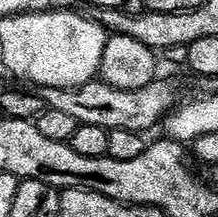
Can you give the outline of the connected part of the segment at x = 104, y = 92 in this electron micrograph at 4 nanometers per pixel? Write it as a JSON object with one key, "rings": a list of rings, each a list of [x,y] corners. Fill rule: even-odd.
{"rings":[[[159,77],[157,80],[149,82],[148,85],[144,88],[136,88],[135,90],[121,90],[120,88],[112,88],[112,84],[108,84],[107,82],[103,82],[101,80],[95,80],[89,82],[88,84],[84,84],[83,86],[73,86],[72,88],[48,88],[47,86],[43,86],[41,87],[40,93],[43,103],[45,103],[45,105],[49,107],[49,109],[55,110],[56,112],[64,112],[68,116],[74,117],[74,119],[78,121],[79,126],[95,126],[96,128],[104,128],[108,131],[125,128],[127,132],[136,132],[137,134],[145,135],[147,133],[146,130],[152,129],[153,126],[161,127],[163,123],[165,123],[167,114],[169,114],[171,110],[175,109],[176,106],[176,101],[174,102],[174,97],[176,97],[178,94],[177,88],[174,87],[168,79],[161,78],[162,77]]]}

